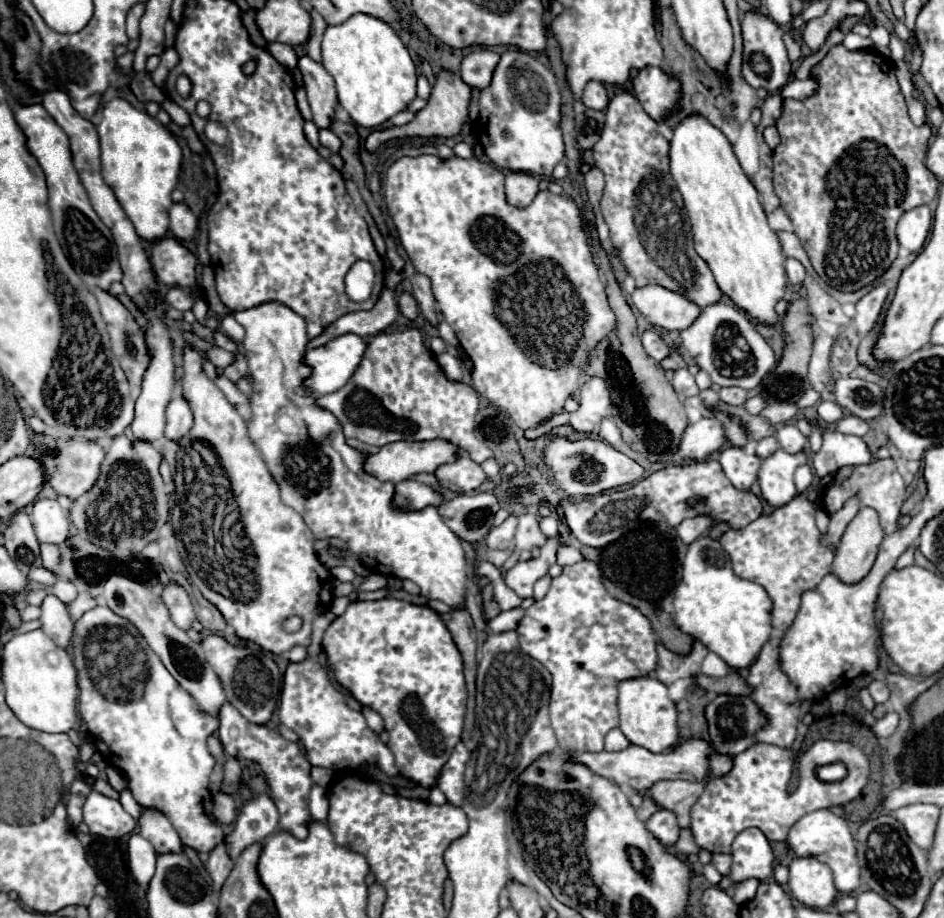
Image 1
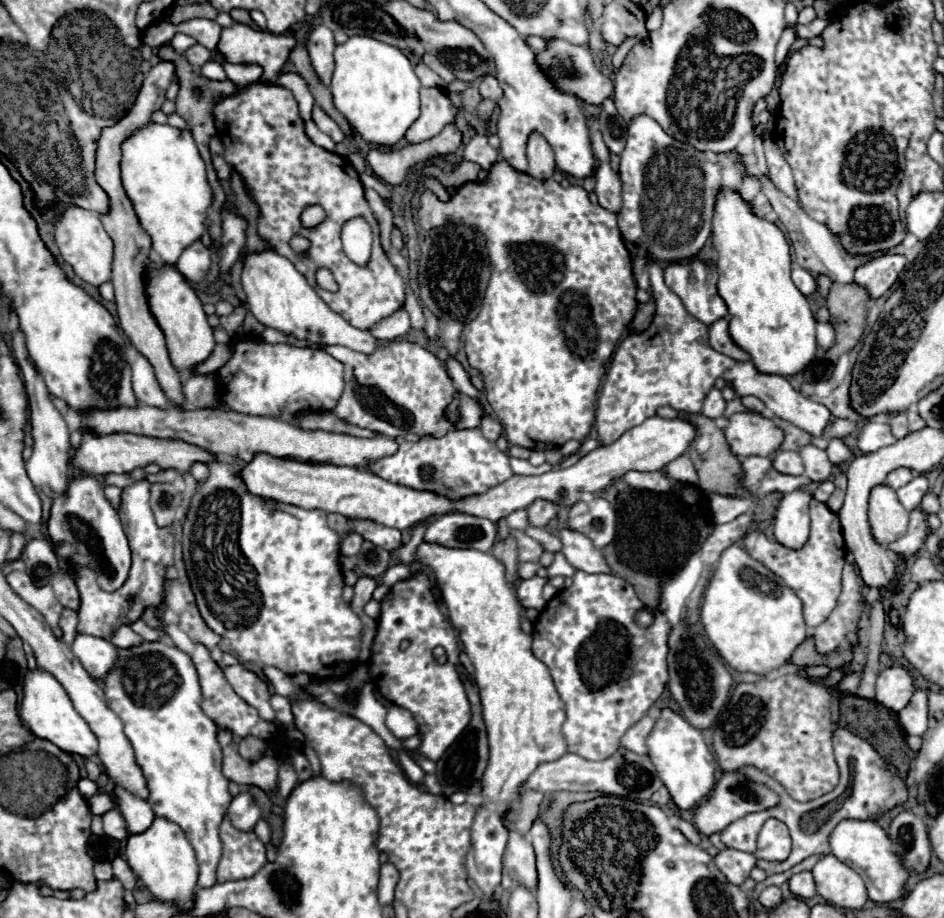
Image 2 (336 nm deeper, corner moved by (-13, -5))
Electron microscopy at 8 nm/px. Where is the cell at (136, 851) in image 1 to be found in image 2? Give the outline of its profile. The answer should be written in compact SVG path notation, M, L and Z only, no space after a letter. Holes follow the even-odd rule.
M116 788L116 802L130 834L142 834L152 826L156 816L146 800L136 800L136 796L128 796L128 792L120 792L120 788Z

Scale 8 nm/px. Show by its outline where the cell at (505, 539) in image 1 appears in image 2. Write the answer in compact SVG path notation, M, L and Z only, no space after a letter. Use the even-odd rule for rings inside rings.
M536 500L536 504L526 508L528 522L530 522L530 526L544 528L558 514L558 510L560 508L556 508L556 504L548 504L546 500Z

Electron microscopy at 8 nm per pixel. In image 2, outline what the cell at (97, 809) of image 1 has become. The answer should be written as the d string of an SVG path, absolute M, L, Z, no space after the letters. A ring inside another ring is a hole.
M118 808L106 812L102 818L104 818L104 834L106 836L116 838L116 840L122 840L122 838L128 836L126 822L124 822L124 818L122 818L122 814L120 814Z

